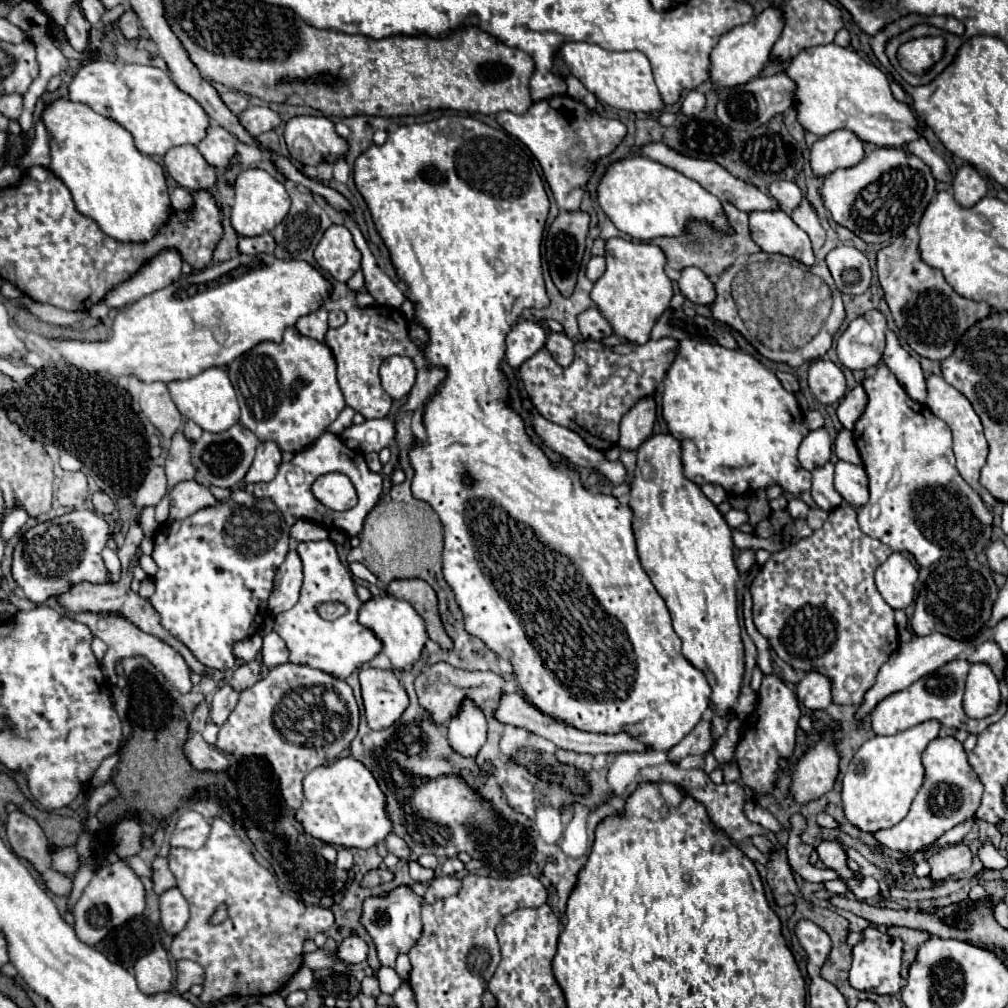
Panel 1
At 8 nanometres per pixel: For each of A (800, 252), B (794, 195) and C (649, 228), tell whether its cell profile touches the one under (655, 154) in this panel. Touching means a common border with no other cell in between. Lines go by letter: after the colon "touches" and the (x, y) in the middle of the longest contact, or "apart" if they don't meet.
A: touches (763, 209)
B: touches (774, 199)
C: touches (682, 173)

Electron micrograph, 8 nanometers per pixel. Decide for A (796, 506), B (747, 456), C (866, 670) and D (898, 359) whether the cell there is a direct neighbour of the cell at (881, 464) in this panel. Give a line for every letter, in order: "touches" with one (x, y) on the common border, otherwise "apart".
A: apart
B: apart
C: touches (869, 535)
D: touches (901, 384)

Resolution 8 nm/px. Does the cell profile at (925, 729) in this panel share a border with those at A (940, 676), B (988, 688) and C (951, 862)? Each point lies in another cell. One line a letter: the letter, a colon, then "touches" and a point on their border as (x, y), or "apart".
A: touches (909, 727)
B: apart
C: apart

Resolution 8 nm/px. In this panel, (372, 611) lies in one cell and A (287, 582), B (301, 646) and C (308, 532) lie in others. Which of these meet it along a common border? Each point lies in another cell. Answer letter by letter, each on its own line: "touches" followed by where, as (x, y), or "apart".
A: apart
B: touches (369, 628)
C: apart

